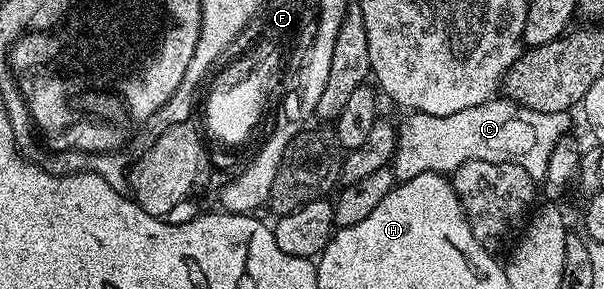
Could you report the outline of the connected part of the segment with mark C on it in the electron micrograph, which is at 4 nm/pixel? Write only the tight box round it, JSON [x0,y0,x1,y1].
[391,97,569,181]

